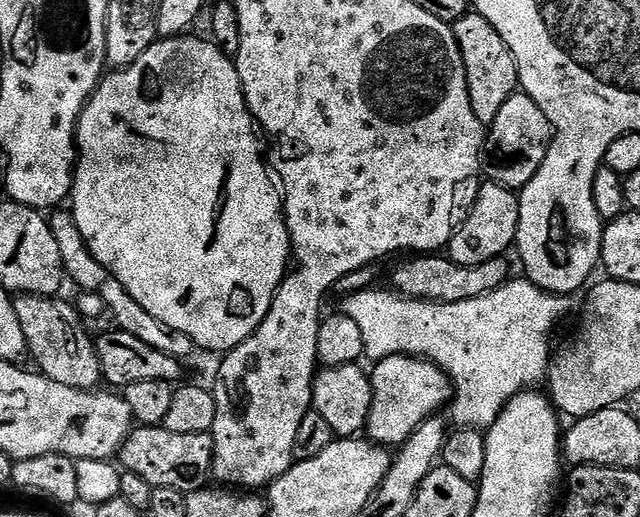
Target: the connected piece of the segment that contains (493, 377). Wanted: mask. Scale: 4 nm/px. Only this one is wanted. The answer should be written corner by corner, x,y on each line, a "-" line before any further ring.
526,277
519,278
509,278
501,287
482,297
453,303
407,299
391,289
371,289
347,296
343,300
342,311
357,323
358,329
362,329
362,345
369,360
372,358
372,361
379,361
395,355
417,355
419,359
429,359
441,367
454,388
454,398
450,403
451,422
456,422
457,428
475,429
484,433
494,425
494,421
498,421
502,409
516,395
547,380
550,360
548,334
552,331
552,322
572,307
571,298
553,295

